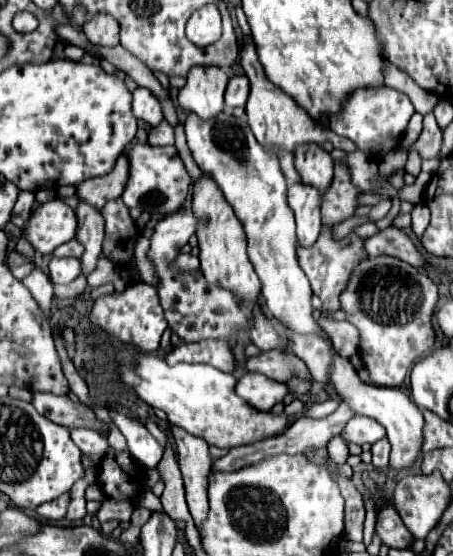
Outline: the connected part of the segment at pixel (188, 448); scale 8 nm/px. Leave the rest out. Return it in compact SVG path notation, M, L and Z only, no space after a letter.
M170 425L168 427L174 447L176 447L176 459L184 477L186 487L186 501L190 507L190 513L198 523L206 519L208 513L208 475L212 469L212 457L208 453L208 443L200 437L192 437L190 433L182 431L182 427Z

